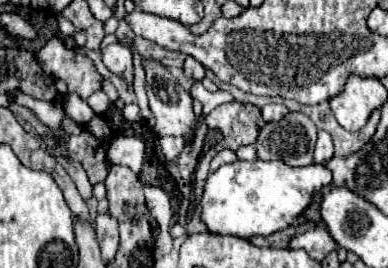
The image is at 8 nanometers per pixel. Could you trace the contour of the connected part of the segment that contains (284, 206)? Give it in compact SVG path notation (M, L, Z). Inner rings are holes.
M252 160L232 162L220 166L206 180L202 196L202 220L212 234L232 234L250 240L252 236L270 236L288 228L298 214L302 214L312 196L332 182L332 172L322 164L308 164L302 168L288 166L282 160Z

